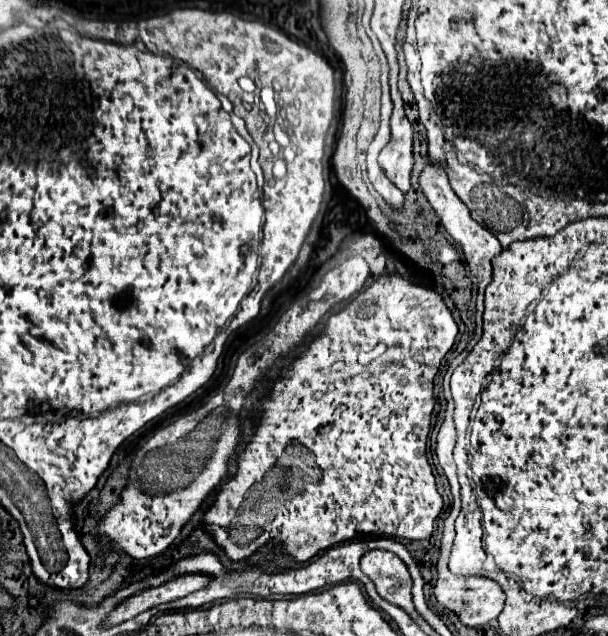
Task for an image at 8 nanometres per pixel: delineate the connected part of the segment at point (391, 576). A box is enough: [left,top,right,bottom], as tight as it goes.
[360,550,416,614]

